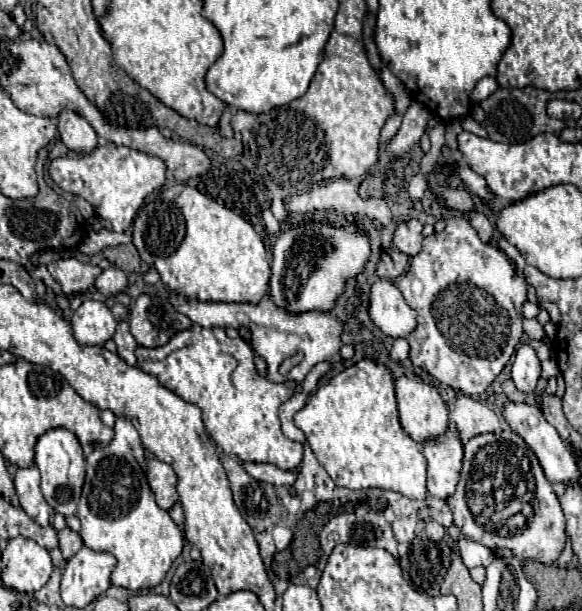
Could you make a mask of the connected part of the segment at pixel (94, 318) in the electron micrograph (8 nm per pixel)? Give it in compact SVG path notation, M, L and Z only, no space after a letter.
M85 301L73 313L71 327L81 345L105 345L113 337L117 321L103 301Z

